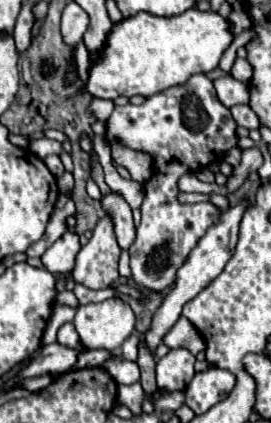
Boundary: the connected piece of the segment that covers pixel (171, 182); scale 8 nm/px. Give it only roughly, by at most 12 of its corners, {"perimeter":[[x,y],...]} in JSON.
{"perimeter":[[194,74],[116,106],[108,140],[154,158],[130,248],[166,290],[214,204],[176,202],[184,172],[236,148],[238,124]]}

